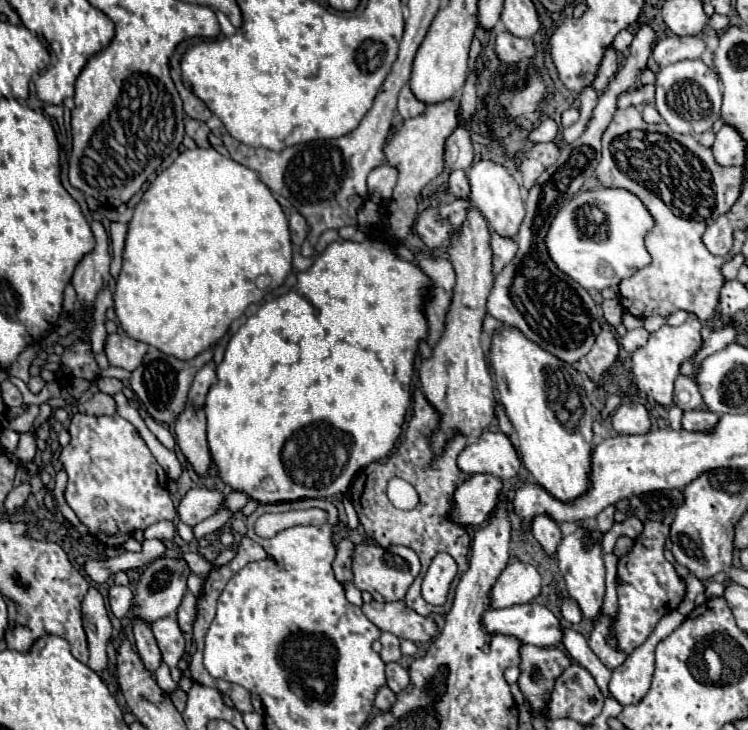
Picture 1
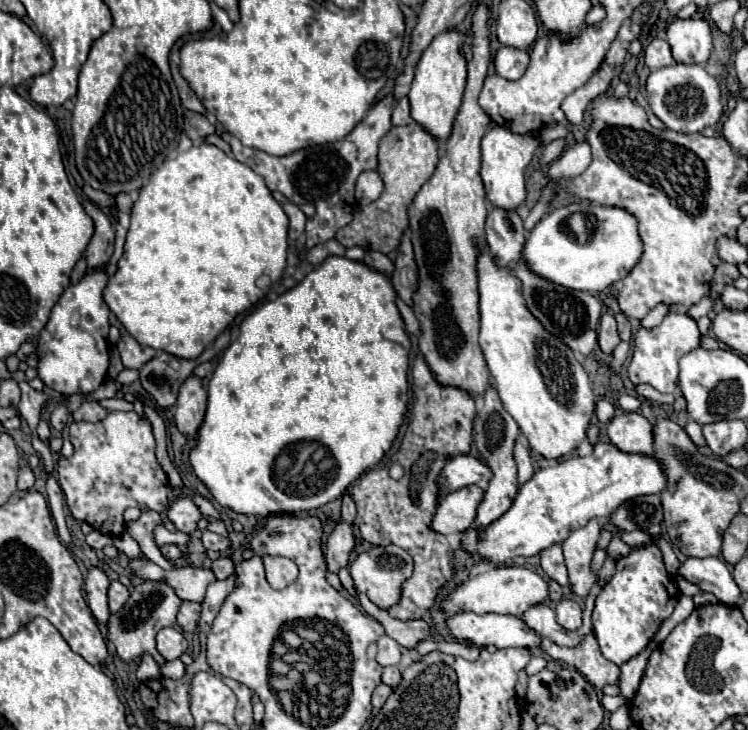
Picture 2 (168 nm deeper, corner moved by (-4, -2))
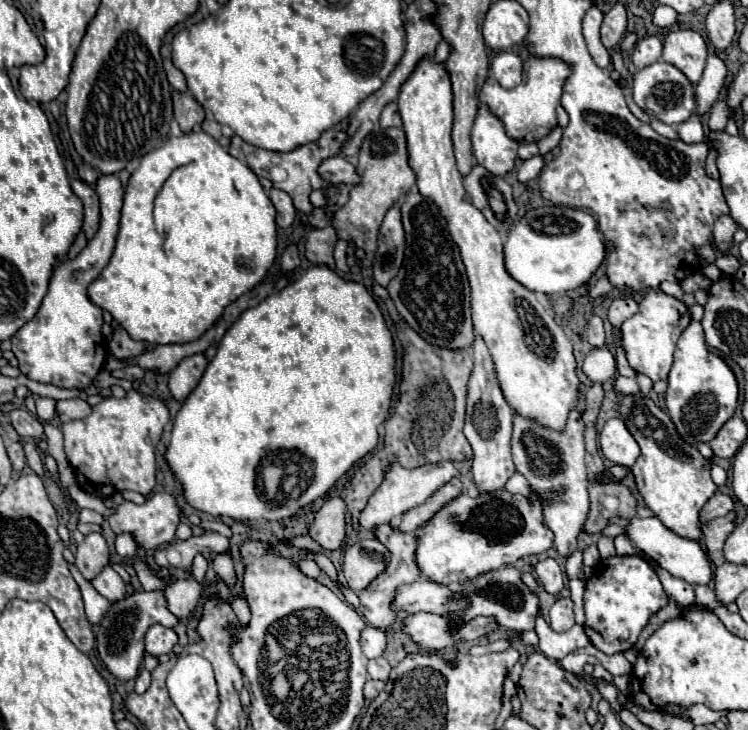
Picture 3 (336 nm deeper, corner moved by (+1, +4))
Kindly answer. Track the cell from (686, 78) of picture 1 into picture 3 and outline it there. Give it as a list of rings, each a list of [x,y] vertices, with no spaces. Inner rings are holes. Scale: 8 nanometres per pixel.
[[[655,61],[653,65],[647,65],[645,69],[637,71],[633,77],[633,99],[635,103],[645,109],[647,113],[657,117],[659,121],[667,125],[679,125],[687,119],[691,119],[693,109],[697,109],[697,101],[693,101],[693,89],[695,85],[689,85],[685,81],[685,73],[677,69],[675,65],[669,65],[665,61]]]

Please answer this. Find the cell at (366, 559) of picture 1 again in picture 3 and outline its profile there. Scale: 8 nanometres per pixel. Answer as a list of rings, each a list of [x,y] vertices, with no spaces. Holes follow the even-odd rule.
[[[361,539],[345,551],[343,575],[351,589],[369,587],[373,577],[379,577],[389,565],[389,549],[377,539]]]

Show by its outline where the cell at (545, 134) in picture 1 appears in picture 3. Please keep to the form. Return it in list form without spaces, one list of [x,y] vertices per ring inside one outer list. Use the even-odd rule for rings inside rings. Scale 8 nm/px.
[[[485,103],[479,105],[479,113],[471,131],[471,143],[473,143],[473,155],[477,159],[477,163],[485,169],[489,169],[489,173],[497,175],[497,177],[505,177],[509,171],[515,169],[515,161],[517,161],[517,149],[519,149],[519,141],[513,141],[507,133],[503,123],[489,111],[489,107]]]

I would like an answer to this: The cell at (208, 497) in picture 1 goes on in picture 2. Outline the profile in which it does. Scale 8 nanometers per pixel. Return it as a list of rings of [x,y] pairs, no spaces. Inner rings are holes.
[[[176,497],[168,505],[166,515],[176,525],[176,529],[182,533],[192,533],[196,529],[196,523],[200,521],[200,511],[194,505],[192,497]]]

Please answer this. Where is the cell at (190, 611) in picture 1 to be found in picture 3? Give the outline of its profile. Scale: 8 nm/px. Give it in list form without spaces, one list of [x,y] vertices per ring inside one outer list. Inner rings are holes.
[[[173,581],[165,589],[169,611],[179,619],[187,617],[197,607],[199,595],[201,595],[201,585],[197,581]]]

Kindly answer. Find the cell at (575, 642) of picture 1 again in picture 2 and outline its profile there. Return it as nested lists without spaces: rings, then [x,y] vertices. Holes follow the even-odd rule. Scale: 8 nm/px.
[[[596,583],[585,600],[583,623],[580,629],[576,631],[566,631],[566,629],[558,627],[558,623],[554,619],[554,609],[548,607],[548,605],[532,605],[532,607],[528,607],[520,615],[520,619],[530,629],[534,629],[540,637],[550,639],[550,641],[554,641],[554,643],[558,643],[562,647],[576,647],[593,630],[591,620],[592,610],[594,609],[595,599],[600,591],[600,585]]]

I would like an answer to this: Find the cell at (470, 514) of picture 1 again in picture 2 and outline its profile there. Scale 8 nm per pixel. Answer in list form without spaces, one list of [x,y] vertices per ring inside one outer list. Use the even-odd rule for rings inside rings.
[[[462,487],[446,495],[446,499],[438,501],[436,505],[436,513],[430,523],[432,531],[440,535],[448,535],[446,538],[454,551],[462,547],[461,534],[458,531],[462,531],[462,527],[472,527],[476,519],[476,507],[480,501],[482,501],[480,487]]]

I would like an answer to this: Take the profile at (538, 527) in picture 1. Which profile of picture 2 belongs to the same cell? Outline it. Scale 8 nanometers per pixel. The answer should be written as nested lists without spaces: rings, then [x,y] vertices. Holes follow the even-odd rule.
[[[554,545],[554,547],[548,547],[546,551],[542,551],[540,565],[542,565],[542,571],[552,581],[556,581],[562,587],[568,585],[568,575],[566,575],[566,565],[562,559],[562,547],[560,545]]]

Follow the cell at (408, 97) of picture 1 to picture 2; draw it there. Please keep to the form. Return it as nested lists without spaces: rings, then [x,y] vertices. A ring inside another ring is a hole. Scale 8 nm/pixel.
[[[404,97],[404,99],[400,99],[400,101],[394,105],[392,125],[410,125],[410,123],[412,123],[410,105],[408,105],[408,97]]]

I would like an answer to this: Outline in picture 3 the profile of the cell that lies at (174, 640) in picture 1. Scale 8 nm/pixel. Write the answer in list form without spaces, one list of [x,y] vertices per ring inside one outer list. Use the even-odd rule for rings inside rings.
[[[155,623],[145,633],[145,651],[159,657],[163,653],[171,653],[171,649],[177,641],[179,639],[177,639],[177,633],[173,629]]]

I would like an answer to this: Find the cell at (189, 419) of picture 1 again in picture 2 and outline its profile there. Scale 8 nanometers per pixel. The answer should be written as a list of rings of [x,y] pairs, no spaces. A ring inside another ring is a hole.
[[[190,375],[180,391],[174,405],[174,421],[184,435],[196,435],[206,413],[206,387],[200,377]]]

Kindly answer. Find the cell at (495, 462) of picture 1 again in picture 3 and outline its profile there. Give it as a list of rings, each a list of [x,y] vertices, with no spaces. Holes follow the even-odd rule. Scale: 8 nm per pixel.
[[[439,461],[437,465],[427,465],[427,467],[417,467],[413,471],[407,471],[399,467],[397,463],[391,465],[391,471],[387,473],[383,485],[377,489],[377,493],[369,499],[367,507],[363,509],[359,517],[359,525],[365,529],[375,529],[381,523],[389,523],[391,519],[397,519],[399,515],[407,513],[409,509],[421,505],[421,501],[427,501],[441,485],[449,483],[453,477],[459,477],[459,469],[455,467],[453,461]]]

